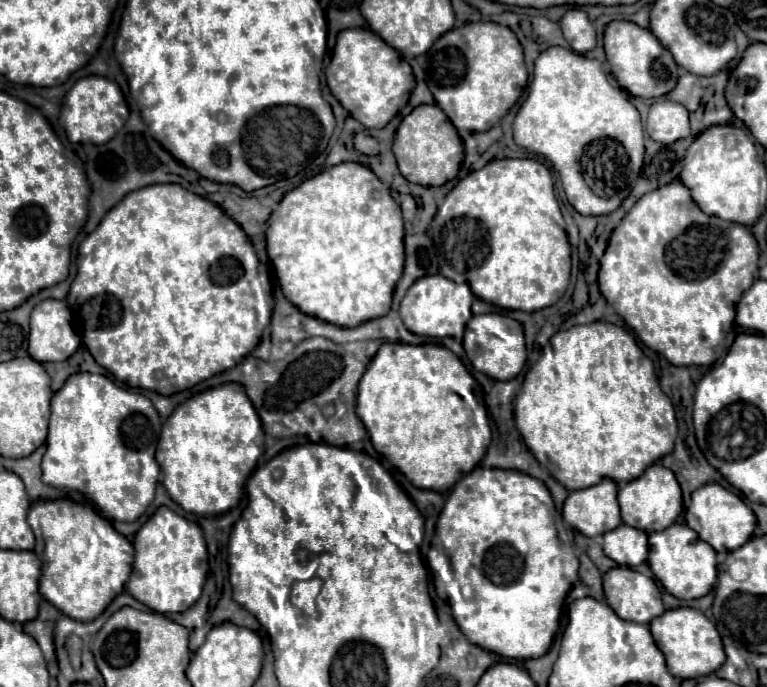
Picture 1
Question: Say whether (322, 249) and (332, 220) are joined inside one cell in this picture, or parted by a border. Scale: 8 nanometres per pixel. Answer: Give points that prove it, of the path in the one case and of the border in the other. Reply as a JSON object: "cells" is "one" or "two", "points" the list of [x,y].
{"cells":"one","points":[[335,248]]}

